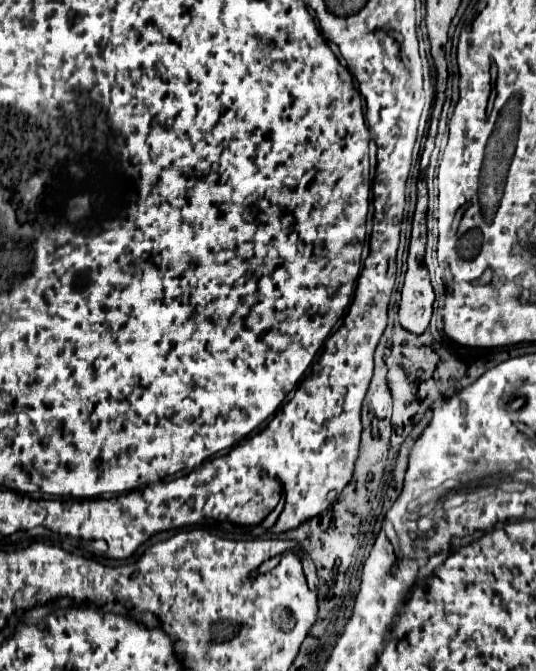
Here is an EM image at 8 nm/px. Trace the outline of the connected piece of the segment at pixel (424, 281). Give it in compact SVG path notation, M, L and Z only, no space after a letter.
M418 201L414 221L412 221L412 239L410 239L410 253L408 253L408 271L406 271L406 281L400 293L400 305L398 305L398 319L400 325L414 333L422 335L430 323L430 315L433 313L434 291L430 285L428 269L424 269L424 249L427 243L427 226L426 226L426 205L428 201Z

